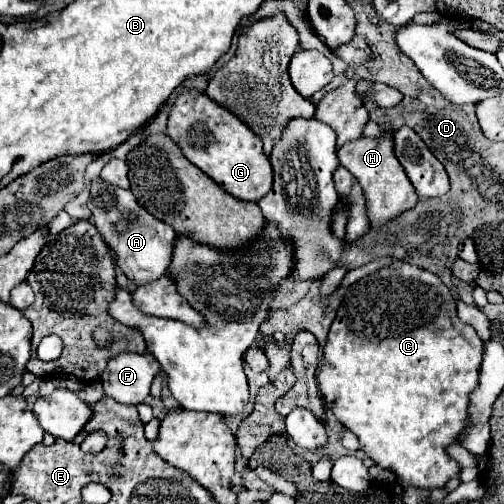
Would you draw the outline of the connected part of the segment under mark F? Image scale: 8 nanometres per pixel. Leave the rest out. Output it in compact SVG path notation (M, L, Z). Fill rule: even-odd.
M119 354L101 374L105 394L121 404L141 404L149 396L159 364L151 354Z

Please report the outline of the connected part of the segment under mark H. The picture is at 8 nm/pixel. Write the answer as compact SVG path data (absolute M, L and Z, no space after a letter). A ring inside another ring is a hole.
M383 130L381 138L361 136L357 140L345 142L337 150L337 156L341 166L345 166L359 180L367 196L371 228L383 228L387 222L391 222L393 218L397 218L405 210L411 210L417 204L417 192L393 152L393 130Z

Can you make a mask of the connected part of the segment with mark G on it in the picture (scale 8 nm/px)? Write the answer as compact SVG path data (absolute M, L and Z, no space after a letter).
M195 88L179 92L169 112L167 134L181 146L185 158L217 180L221 188L241 200L259 202L271 190L271 164L263 152L263 142L227 108L213 102Z

